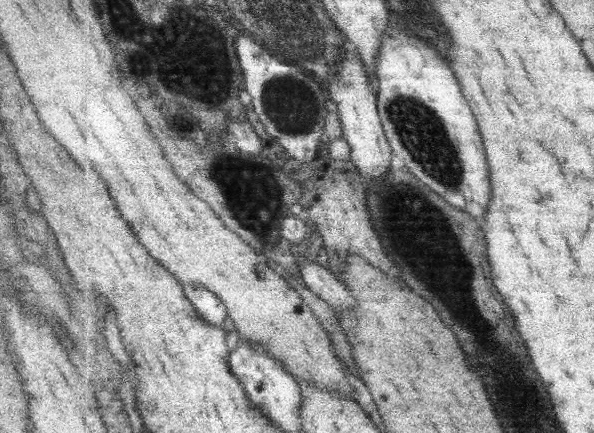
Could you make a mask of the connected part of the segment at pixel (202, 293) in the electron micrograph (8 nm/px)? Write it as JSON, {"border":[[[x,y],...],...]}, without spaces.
{"border":[[[187,282],[183,287],[186,296],[197,307],[197,311],[206,319],[206,322],[213,323],[215,326],[224,324],[229,312],[224,301],[219,296],[195,282]]]}

